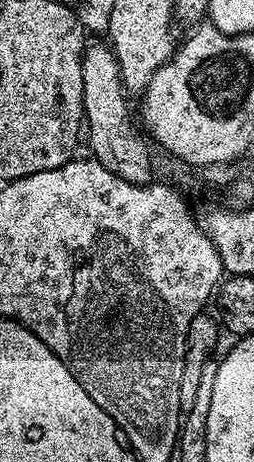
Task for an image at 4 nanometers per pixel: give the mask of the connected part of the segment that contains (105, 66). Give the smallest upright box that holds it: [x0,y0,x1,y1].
[82,42,156,186]

